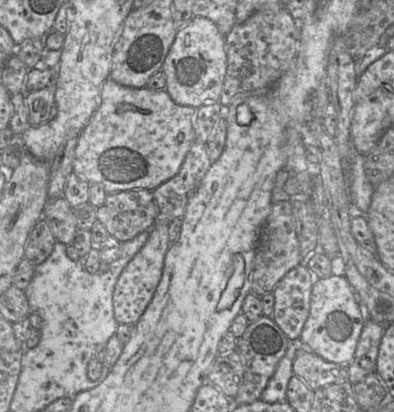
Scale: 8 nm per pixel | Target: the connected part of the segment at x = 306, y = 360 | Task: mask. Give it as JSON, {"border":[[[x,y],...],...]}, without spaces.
{"border":[[[300,347],[293,361],[293,373],[312,390],[349,380],[348,367],[326,361],[308,348]]]}

